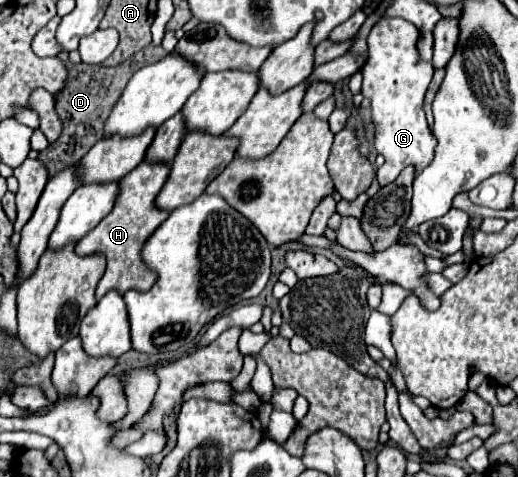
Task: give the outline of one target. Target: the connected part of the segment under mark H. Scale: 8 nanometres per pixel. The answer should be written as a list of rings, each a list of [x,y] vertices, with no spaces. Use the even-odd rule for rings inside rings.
[[[141,162],[135,170],[131,170],[125,178],[119,182],[119,196],[115,200],[113,210],[87,234],[75,244],[75,254],[87,256],[87,254],[103,254],[107,260],[107,268],[103,278],[97,284],[95,298],[101,300],[109,290],[117,290],[119,294],[125,294],[127,290],[139,290],[147,292],[155,284],[155,274],[143,264],[141,260],[141,246],[151,236],[151,232],[167,218],[167,212],[161,212],[155,208],[153,200],[157,192],[161,190],[163,182],[169,176],[169,166],[159,166],[151,162]]]

